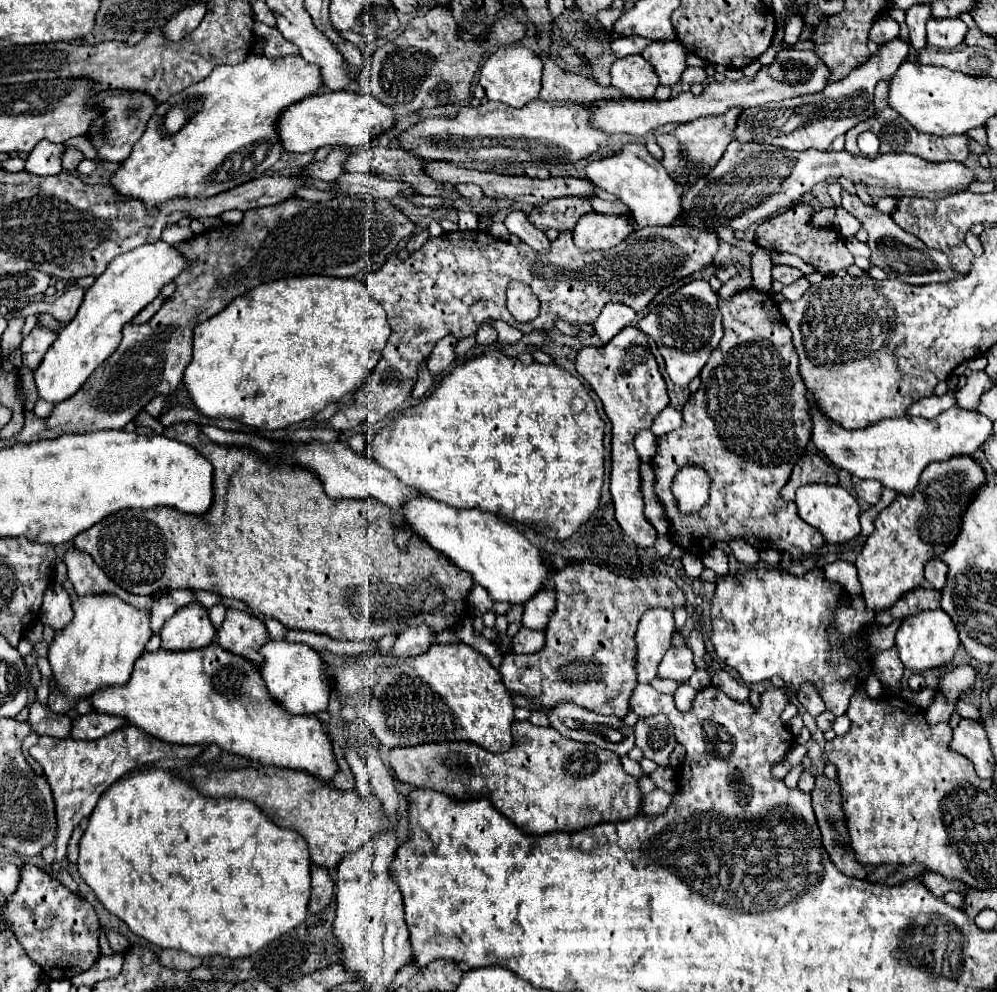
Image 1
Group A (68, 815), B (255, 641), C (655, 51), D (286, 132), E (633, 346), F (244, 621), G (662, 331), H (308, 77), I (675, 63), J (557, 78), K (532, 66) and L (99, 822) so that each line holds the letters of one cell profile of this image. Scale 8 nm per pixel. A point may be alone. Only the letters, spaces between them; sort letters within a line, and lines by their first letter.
A
B F
C I
D
E
G
H
J
K
L

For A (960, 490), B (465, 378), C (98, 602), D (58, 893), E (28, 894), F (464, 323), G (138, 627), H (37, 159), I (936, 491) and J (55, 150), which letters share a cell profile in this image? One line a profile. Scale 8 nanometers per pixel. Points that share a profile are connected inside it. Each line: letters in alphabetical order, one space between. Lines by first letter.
A I
B
C G
D E
F
H J

